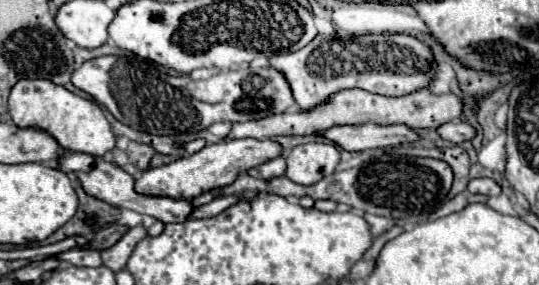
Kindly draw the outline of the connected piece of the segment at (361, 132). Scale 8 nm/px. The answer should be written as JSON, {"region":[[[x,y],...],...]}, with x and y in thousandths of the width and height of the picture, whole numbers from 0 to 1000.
{"region":[[[681,428],[677,442],[618,442],[603,456],[599,477],[607,477],[647,533],[740,512],[777,491],[777,463],[759,442],[699,442],[694,428]]]}

